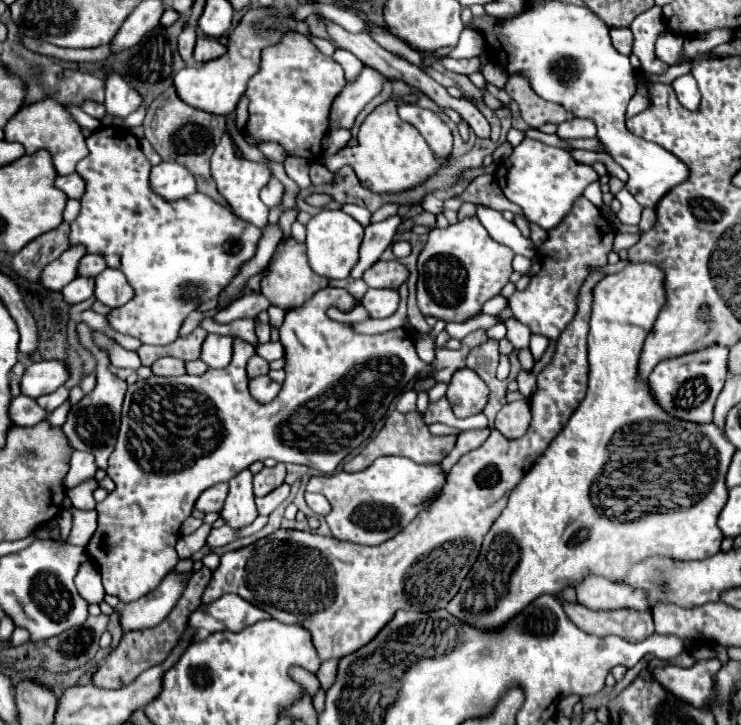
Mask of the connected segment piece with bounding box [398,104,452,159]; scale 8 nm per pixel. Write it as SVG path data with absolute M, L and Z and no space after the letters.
M403 104L398 107L398 114L403 121L412 123L422 133L422 137L434 151L436 159L450 157L452 131L434 111L422 109L417 104Z

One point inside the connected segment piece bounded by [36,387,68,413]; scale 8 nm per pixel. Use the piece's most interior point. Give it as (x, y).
(49, 402)

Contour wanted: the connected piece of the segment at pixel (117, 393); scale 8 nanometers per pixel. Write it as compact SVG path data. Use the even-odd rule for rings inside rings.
M110 365L104 371L98 371L98 367L96 367L96 373L98 373L96 387L90 393L86 393L80 403L70 407L68 419L66 419L62 429L64 429L72 447L76 447L78 451L90 451L96 457L96 465L100 469L106 469L106 461L108 461L108 457L116 445L126 383L110 371Z

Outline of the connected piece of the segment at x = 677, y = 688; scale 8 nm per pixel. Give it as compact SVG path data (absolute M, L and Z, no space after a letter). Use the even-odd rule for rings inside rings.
M698 659L692 667L666 665L654 671L654 677L670 691L676 693L682 701L688 701L696 707L708 707L714 697L714 677L722 663L714 659Z

